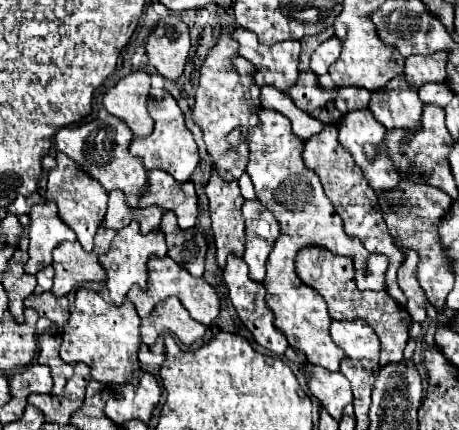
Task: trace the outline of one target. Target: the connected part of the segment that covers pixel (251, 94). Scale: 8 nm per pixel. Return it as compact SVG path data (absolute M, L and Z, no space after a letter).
M223 34L217 46L207 54L203 68L201 68L201 82L199 90L195 92L195 110L193 120L201 126L207 150L213 158L215 170L223 176L229 172L233 178L239 178L247 166L247 152L237 152L233 146L227 144L227 134L239 126L255 126L259 106L259 88L255 86L251 76L241 76L233 70L231 58L237 54L239 44L231 38L231 34Z

